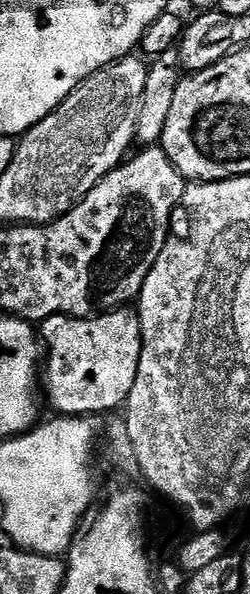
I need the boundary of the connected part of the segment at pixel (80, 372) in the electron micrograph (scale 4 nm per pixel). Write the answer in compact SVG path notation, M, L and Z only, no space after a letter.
M124 304L85 318L54 314L41 323L41 338L45 343L45 358L47 354L47 398L56 415L96 416L118 406L120 409L126 403L129 392L133 392L133 380L137 380L143 347L138 309Z

